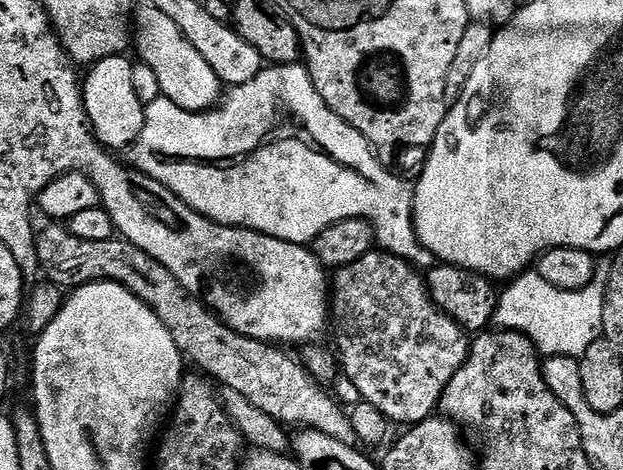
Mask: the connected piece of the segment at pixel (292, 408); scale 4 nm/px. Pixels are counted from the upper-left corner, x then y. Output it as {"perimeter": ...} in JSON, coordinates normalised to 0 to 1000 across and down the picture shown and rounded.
{"perimeter":[[[96,474],[79,477],[79,487],[64,487],[58,509],[58,532],[64,553],[64,570],[69,587],[87,606],[95,606],[98,617],[114,619],[128,615],[135,606],[143,606],[152,598],[181,598],[202,619],[209,619],[228,645],[234,645],[266,687],[266,704],[279,713],[279,730],[286,730],[286,747],[303,770],[308,768],[323,796],[332,798],[348,821],[382,832],[382,840],[395,840],[408,866],[416,866],[419,874],[427,874],[441,896],[448,896],[457,909],[480,909],[482,913],[504,913],[530,926],[557,947],[571,947],[573,934],[568,926],[568,909],[562,900],[557,877],[525,836],[522,821],[504,809],[496,798],[480,766],[475,768],[454,740],[427,726],[411,726],[406,717],[396,717],[387,709],[379,709],[366,691],[360,689],[332,649],[318,632],[299,619],[254,551],[241,551],[228,526],[215,526],[215,517],[178,504],[164,517],[144,517],[144,509],[125,509],[125,500],[109,494],[108,485]]]}

